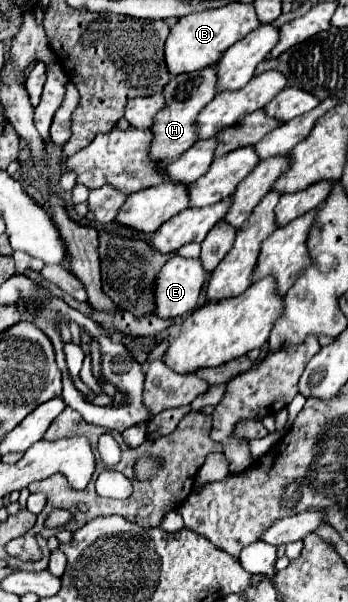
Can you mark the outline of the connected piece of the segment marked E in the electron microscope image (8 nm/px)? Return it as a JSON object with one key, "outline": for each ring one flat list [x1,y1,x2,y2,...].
{"outline":[[171,256,165,262,165,266,155,274,155,310,153,310,153,314,163,320,169,320,169,318,185,316,191,310,195,310,205,278,207,278,207,274,199,266,199,260]]}

